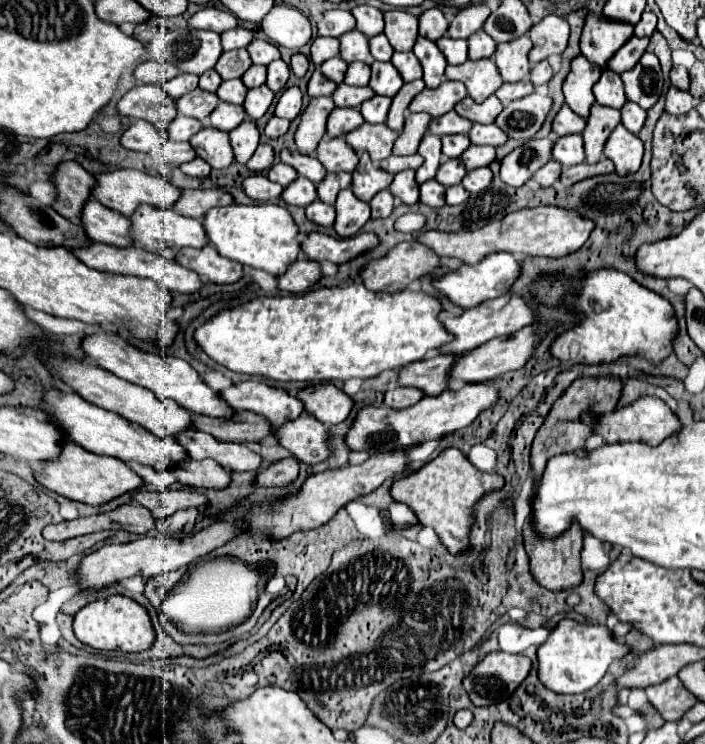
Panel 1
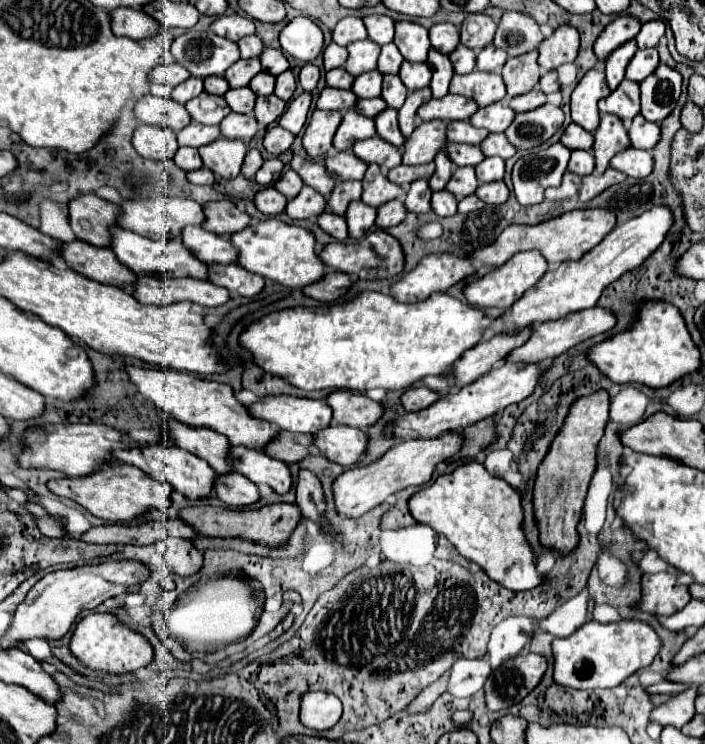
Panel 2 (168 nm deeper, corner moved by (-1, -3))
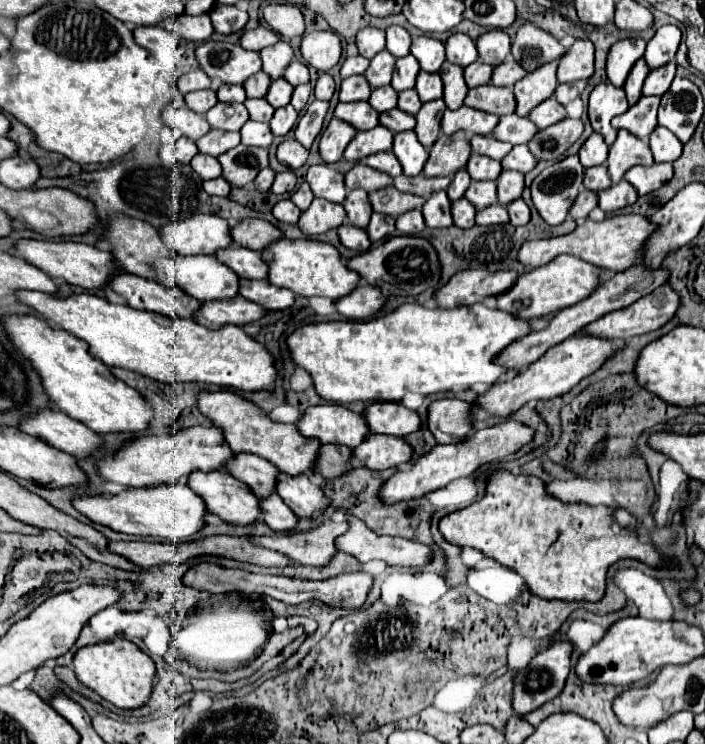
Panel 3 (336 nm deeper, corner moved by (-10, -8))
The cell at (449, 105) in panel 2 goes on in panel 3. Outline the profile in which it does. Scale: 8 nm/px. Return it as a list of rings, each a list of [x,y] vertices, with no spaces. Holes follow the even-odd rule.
[[[462,106],[458,110],[446,110],[440,126],[444,134],[454,134],[456,130],[464,130],[468,134],[492,134],[494,124],[498,124],[498,116]]]

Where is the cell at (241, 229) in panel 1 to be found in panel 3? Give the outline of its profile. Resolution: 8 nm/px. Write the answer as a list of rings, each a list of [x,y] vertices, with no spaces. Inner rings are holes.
[[[280,238],[272,244],[268,244],[264,250],[260,250],[260,256],[264,264],[268,266],[268,282],[280,288],[288,288],[298,296],[326,296],[330,300],[338,300],[340,296],[346,296],[352,292],[352,288],[358,286],[360,278],[356,272],[348,270],[342,264],[342,258],[338,250],[332,244],[312,240],[312,238],[300,238],[300,240],[288,240]]]

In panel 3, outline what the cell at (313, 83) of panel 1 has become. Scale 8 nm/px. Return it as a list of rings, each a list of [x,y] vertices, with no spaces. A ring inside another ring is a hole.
[[[338,102],[334,116],[352,124],[356,130],[370,130],[378,126],[378,112],[368,102]]]

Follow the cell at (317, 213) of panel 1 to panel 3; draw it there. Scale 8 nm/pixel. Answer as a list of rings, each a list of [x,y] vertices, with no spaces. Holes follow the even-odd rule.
[[[342,224],[338,228],[338,236],[340,236],[340,242],[350,248],[350,250],[356,250],[356,252],[366,252],[370,248],[370,240],[366,236],[366,230],[362,228],[354,228],[352,224]]]

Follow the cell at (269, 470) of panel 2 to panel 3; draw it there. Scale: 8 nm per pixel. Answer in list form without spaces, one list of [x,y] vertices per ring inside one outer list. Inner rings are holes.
[[[278,474],[276,492],[296,516],[314,518],[328,506],[322,488],[318,484],[312,484],[306,474]]]

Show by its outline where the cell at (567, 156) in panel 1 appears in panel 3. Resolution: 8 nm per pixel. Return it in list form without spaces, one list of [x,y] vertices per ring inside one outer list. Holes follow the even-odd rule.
[[[600,164],[600,166],[592,166],[592,168],[586,168],[584,170],[584,186],[588,190],[604,190],[612,184],[610,176],[608,176],[608,170]]]

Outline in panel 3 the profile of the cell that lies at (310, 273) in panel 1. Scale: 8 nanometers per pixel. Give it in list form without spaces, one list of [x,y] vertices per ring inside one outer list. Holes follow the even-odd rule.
[[[362,284],[362,286],[356,286],[348,296],[342,296],[340,300],[336,300],[334,306],[342,316],[350,320],[362,320],[362,318],[374,316],[382,308],[384,300],[386,298],[376,286]]]

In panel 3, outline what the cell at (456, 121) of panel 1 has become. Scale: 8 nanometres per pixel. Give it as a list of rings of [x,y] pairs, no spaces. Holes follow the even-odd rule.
[[[472,136],[470,146],[472,146],[472,152],[490,156],[494,160],[502,160],[502,156],[506,156],[506,152],[512,150],[510,144],[498,142],[494,136]]]

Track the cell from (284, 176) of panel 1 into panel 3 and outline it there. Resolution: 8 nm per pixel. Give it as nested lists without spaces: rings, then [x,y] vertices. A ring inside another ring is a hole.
[[[302,182],[302,184],[300,184],[300,188],[298,188],[296,192],[292,192],[292,194],[290,194],[290,200],[292,200],[300,210],[306,210],[306,208],[310,206],[310,202],[314,200],[314,194],[312,194],[310,186],[308,186],[306,182]]]

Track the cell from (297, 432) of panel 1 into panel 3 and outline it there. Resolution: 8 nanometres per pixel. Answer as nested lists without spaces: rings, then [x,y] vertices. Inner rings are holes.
[[[368,434],[360,446],[352,448],[352,458],[362,462],[368,470],[386,470],[408,462],[412,448],[398,436]]]

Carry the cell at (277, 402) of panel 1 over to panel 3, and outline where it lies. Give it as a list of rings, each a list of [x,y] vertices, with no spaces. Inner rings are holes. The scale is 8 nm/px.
[[[340,404],[310,406],[296,422],[296,428],[306,438],[316,438],[322,444],[344,444],[358,446],[366,434],[368,424],[362,414],[348,410]]]

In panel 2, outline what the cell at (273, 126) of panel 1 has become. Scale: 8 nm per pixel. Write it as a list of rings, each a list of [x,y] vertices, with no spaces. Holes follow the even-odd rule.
[[[275,125],[275,127],[271,127],[271,129],[267,131],[263,145],[265,145],[265,149],[267,149],[269,155],[279,157],[281,153],[289,151],[289,147],[293,145],[293,139],[295,139],[295,137],[289,135],[289,131],[285,131],[283,127]]]

